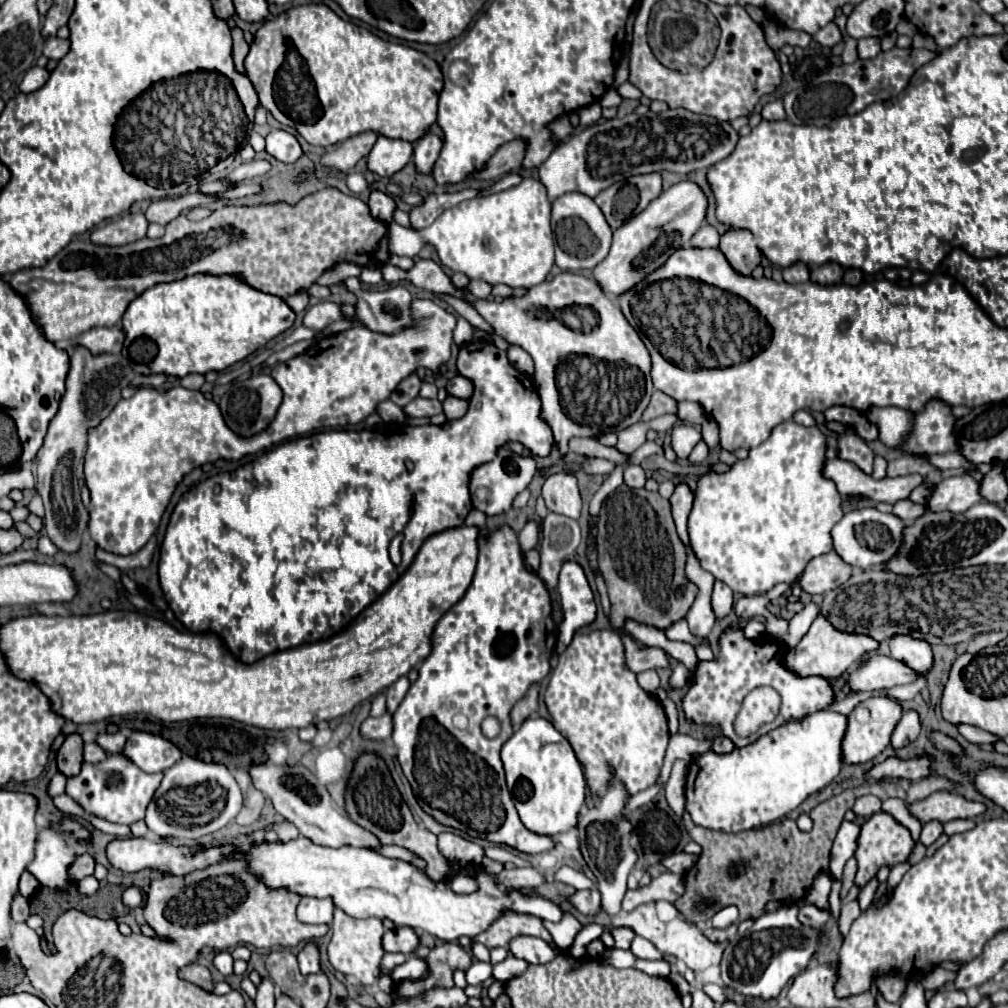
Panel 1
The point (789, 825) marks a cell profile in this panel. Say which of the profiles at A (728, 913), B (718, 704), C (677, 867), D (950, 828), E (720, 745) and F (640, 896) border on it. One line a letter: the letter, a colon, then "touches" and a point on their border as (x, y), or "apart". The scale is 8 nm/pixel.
A: touches (723, 908)
B: apart
C: touches (693, 866)
D: apart
E: apart
F: touches (684, 891)

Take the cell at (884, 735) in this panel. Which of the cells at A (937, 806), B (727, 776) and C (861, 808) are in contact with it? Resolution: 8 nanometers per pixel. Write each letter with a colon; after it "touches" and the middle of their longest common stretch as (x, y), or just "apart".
A: apart
B: touches (841, 740)
C: apart

